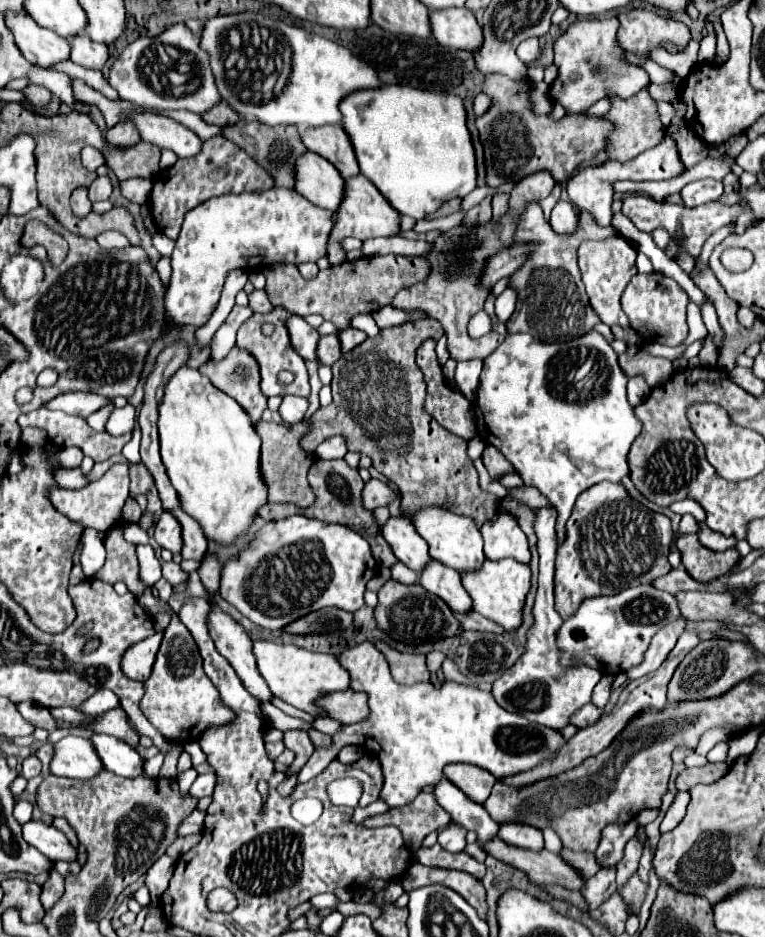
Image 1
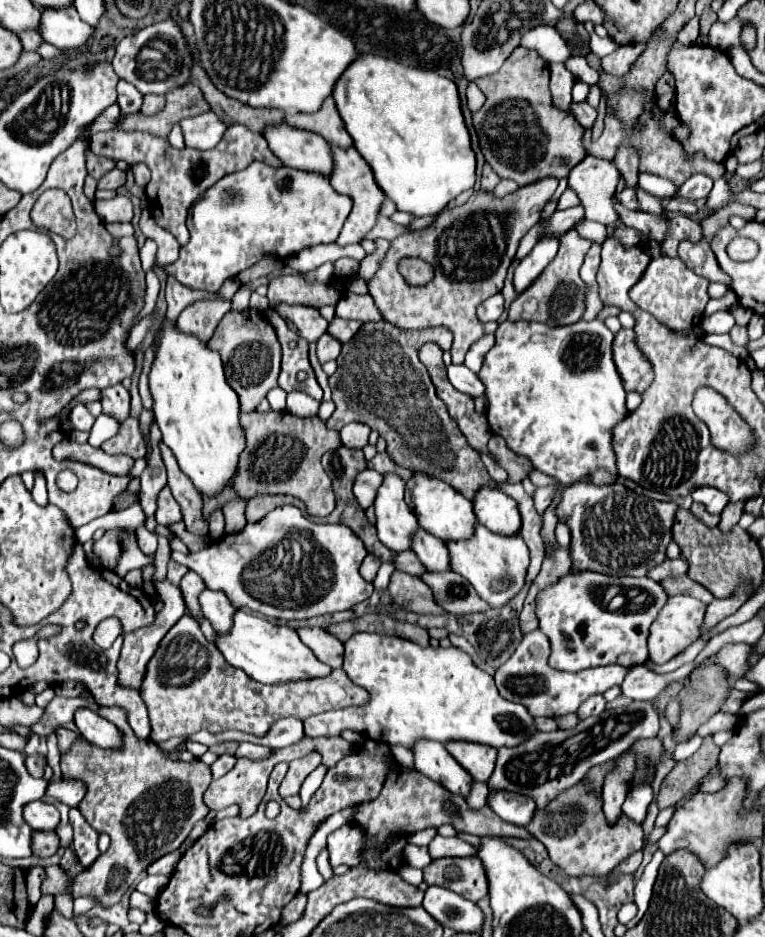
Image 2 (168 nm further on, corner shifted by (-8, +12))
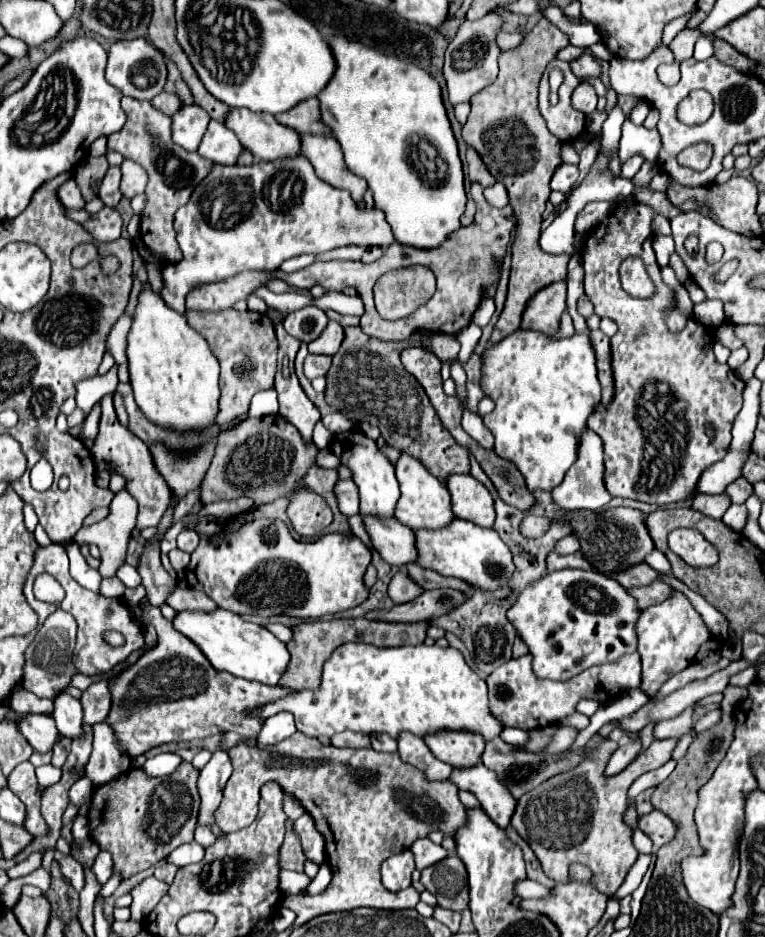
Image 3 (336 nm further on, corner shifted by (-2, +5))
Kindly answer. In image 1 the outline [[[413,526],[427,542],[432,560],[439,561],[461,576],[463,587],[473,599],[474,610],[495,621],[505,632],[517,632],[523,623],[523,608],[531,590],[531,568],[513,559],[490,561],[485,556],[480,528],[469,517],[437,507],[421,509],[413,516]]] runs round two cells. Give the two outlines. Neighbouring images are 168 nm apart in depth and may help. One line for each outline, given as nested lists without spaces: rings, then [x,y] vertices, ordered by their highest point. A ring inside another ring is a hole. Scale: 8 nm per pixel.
[[[428,507],[414,514],[413,526],[427,542],[432,560],[439,561],[442,565],[455,569],[462,575],[478,572],[483,568],[483,564],[487,560],[483,536],[481,536],[480,528],[469,517],[437,507]]]
[[[487,559],[478,572],[461,576],[463,587],[473,599],[474,610],[495,621],[505,632],[517,632],[523,623],[523,608],[531,590],[531,568],[513,559],[490,561]]]

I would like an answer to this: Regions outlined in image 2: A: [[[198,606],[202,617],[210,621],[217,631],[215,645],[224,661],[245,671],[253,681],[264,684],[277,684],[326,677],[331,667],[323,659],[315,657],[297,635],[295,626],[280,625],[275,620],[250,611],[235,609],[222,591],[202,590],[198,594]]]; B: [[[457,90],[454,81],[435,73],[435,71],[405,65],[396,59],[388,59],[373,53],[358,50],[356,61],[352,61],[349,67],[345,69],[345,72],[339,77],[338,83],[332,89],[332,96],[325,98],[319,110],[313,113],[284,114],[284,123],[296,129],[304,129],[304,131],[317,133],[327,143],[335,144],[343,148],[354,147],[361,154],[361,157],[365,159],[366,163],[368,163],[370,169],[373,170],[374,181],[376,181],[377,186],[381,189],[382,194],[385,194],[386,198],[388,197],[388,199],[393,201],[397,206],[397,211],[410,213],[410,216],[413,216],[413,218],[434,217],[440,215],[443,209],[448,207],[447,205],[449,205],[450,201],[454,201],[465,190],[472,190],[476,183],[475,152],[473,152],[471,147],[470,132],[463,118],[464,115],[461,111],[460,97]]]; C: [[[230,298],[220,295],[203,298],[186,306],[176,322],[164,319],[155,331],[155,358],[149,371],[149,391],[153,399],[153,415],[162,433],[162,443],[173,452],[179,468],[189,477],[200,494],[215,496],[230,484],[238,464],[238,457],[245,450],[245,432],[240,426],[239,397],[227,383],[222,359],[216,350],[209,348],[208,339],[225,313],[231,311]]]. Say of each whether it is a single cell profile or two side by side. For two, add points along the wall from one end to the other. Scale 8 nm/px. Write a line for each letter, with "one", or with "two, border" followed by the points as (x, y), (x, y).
A: two, border (238, 610), (232, 616), (232, 623), (229, 627), (217, 632)
B: two, border (332, 95), (340, 119), (354, 146)
C: two, border (176, 322), (175, 324), (180, 329), (194, 333), (207, 342)

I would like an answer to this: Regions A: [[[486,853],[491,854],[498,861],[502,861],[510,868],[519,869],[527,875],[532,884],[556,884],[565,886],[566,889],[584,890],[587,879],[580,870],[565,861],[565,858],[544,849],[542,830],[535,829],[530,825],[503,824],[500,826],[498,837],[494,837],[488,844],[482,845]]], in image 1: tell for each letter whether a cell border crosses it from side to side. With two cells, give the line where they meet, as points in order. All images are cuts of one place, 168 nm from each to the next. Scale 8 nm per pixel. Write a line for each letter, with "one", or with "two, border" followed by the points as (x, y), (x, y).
A: two, border (498, 838), (518, 848), (526, 848), (533, 851), (543, 849)

